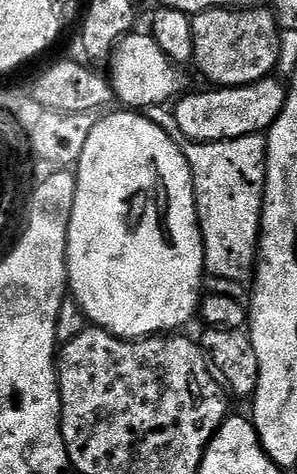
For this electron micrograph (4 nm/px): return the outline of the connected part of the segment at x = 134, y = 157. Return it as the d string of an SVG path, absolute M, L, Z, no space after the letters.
M119 109L113 115L105 114L90 130L85 148L74 167L76 196L68 226L68 291L84 311L84 318L91 326L101 327L119 339L148 339L152 335L176 333L197 314L202 298L200 286L206 280L204 268L203 237L196 212L195 187L191 165L187 163L183 146L171 139L161 128L136 109Z

